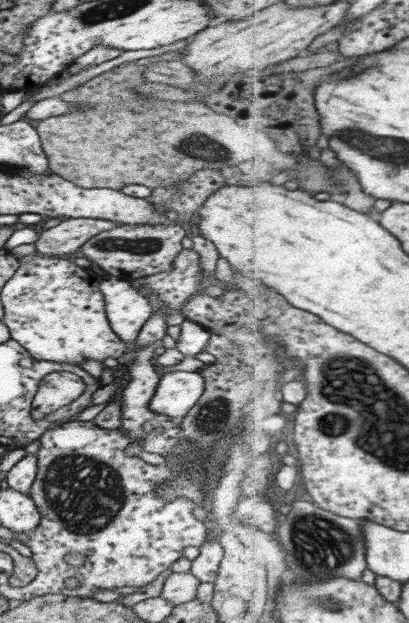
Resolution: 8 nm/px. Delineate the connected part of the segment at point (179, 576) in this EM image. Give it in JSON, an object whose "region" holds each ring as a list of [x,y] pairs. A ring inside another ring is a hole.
{"region":[[[168,572],[164,579],[160,596],[173,606],[182,605],[196,598],[200,582],[190,572]]]}

